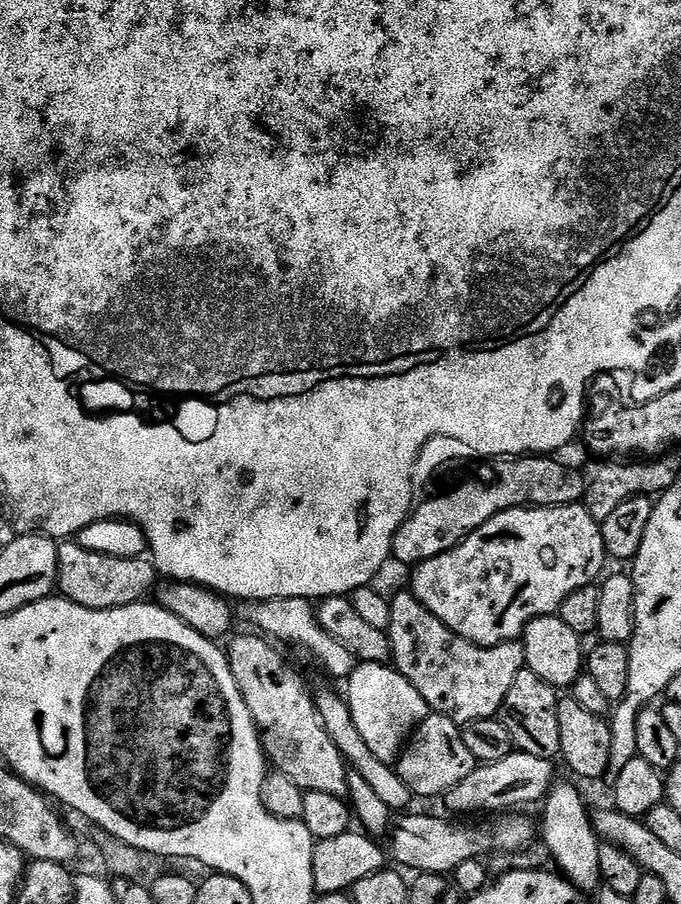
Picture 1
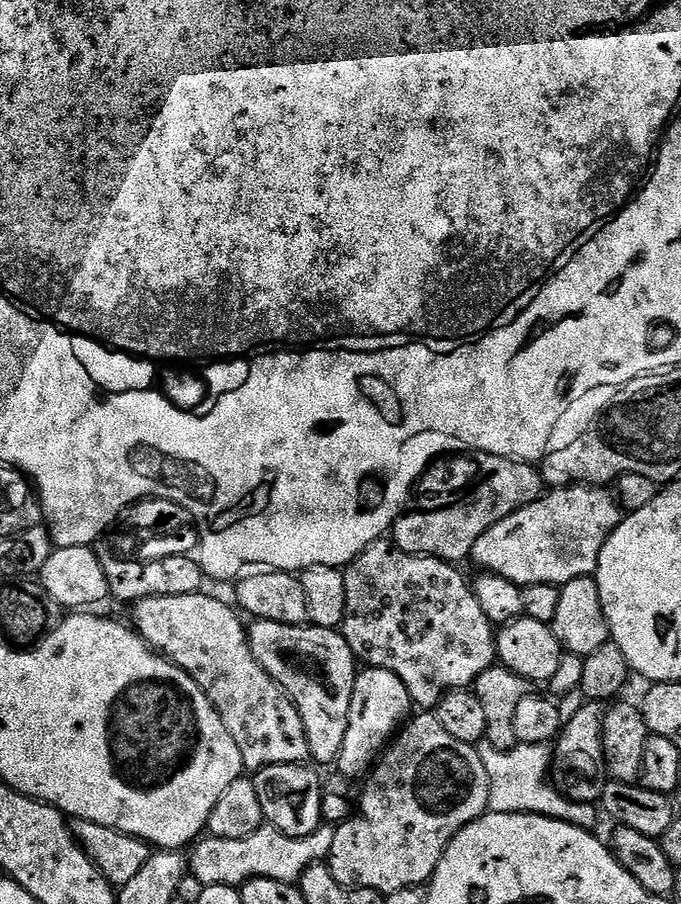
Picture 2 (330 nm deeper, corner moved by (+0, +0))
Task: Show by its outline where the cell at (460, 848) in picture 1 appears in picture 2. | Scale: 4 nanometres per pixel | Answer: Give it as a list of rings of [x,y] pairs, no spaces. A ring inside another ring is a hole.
[[[201,590],[190,594],[162,594],[135,601],[135,631],[155,651],[192,673],[204,687],[213,706],[220,709],[224,725],[238,742],[245,769],[259,770],[271,764],[307,761],[310,756],[308,735],[296,703],[272,673],[256,660],[248,628],[240,621],[241,613],[206,593]]]

